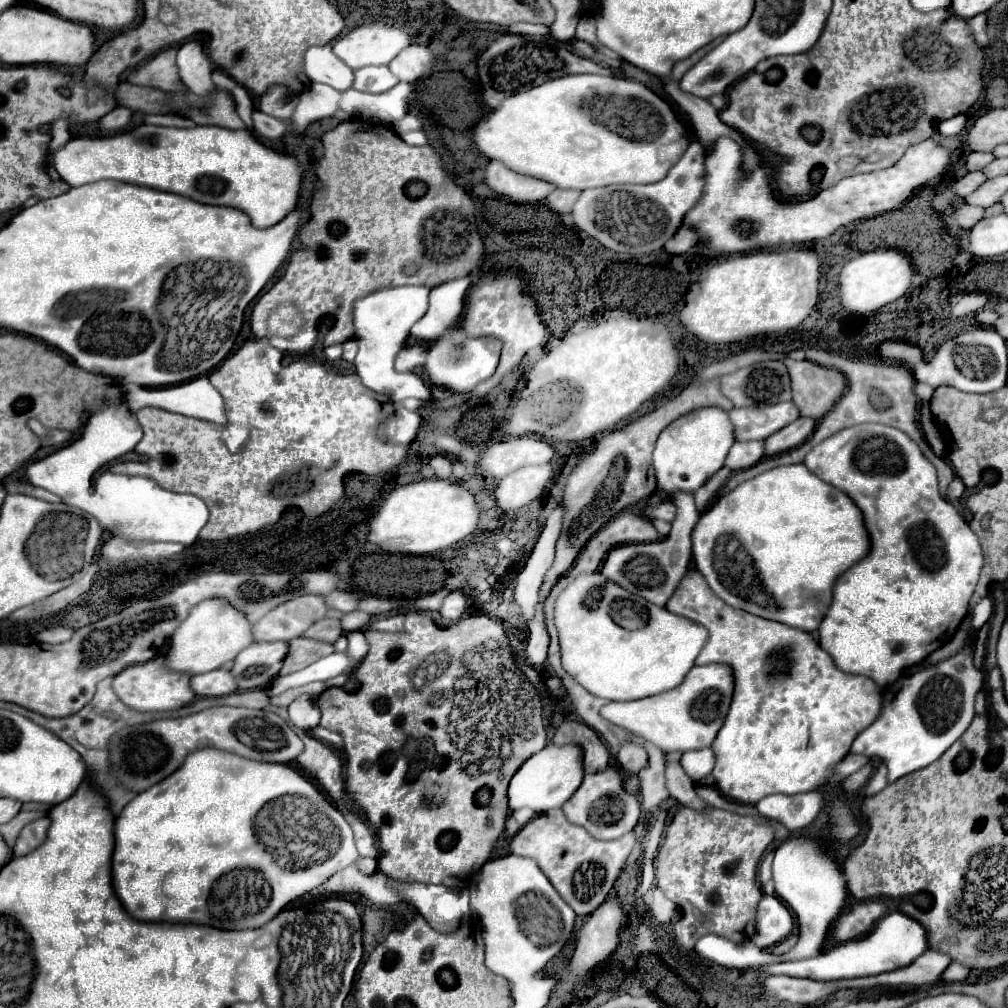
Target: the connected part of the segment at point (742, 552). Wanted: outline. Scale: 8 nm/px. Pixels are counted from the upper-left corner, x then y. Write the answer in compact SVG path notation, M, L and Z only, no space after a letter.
M804 463L782 465L740 483L728 495L722 495L712 509L702 513L692 533L694 563L710 589L734 609L812 633L824 619L836 579L864 559L862 555L872 547L862 517L852 497L812 475Z

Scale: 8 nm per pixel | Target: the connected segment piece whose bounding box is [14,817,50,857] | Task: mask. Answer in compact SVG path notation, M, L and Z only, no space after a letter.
M42 817L42 819L36 819L32 823L28 823L18 839L16 839L16 845L14 845L14 857L20 857L20 855L26 855L28 851L34 851L44 839L46 839L46 831L50 827L50 819L48 817Z

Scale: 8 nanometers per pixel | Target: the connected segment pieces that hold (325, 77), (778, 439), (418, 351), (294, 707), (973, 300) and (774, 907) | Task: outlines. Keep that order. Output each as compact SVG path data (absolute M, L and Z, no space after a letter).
M330 45L308 49L304 57L304 69L314 83L326 83L338 91L352 87L354 71L334 55Z
M796 419L788 427L776 431L774 435L770 435L770 439L766 439L766 455L778 455L790 451L792 447L800 447L800 443L804 443L814 429L816 419Z
M414 343L402 347L400 355L396 355L396 371L414 371L416 367L422 367L426 355L428 355L426 343Z
M300 695L298 699L294 699L288 707L290 713L290 721L300 727L300 729L314 729L320 723L320 709L314 703L312 695Z
M966 293L966 295L954 305L952 315L954 315L954 317L968 315L968 313L972 313L972 311L982 309L986 303L988 303L988 295L986 295L986 293Z
M763 895L756 913L756 945L774 945L784 941L794 928L794 919L776 895Z

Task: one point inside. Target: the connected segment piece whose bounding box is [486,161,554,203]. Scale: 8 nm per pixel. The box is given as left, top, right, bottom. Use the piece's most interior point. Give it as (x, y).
(503, 180)

